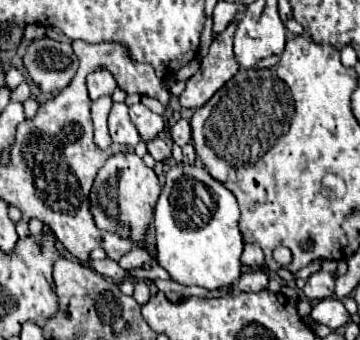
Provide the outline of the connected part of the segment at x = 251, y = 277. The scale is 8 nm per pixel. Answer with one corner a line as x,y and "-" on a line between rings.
259,270
252,274
242,274
238,279
237,286
242,292
259,292
268,285
269,277
267,274

